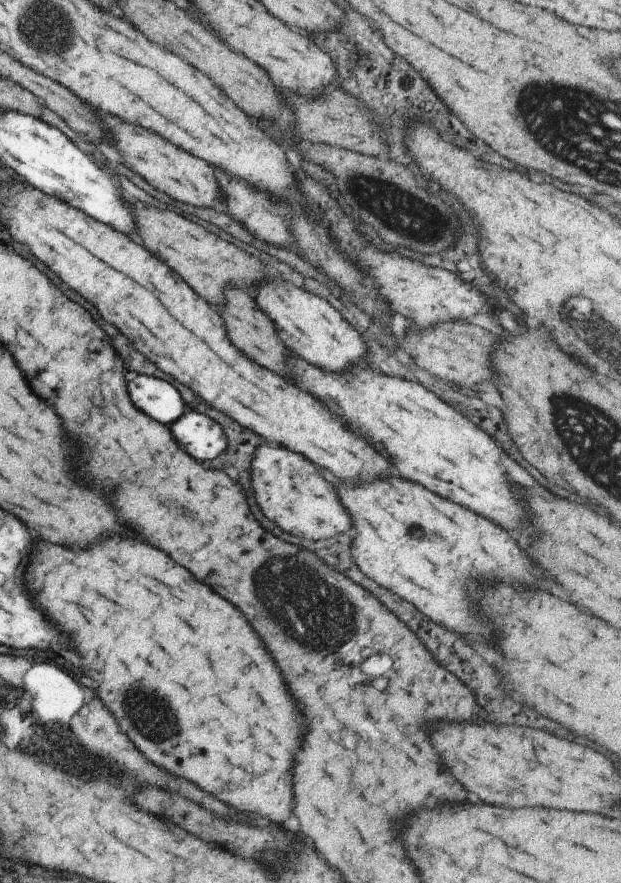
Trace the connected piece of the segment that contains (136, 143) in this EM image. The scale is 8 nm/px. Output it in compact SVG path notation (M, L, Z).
M99 112L97 118L109 128L109 134L111 134L109 142L117 150L117 154L121 158L121 164L125 168L133 170L135 174L143 176L143 180L147 184L161 190L163 194L174 201L185 202L185 204L191 204L195 208L199 208L199 206L201 208L211 208L219 200L217 184L213 180L211 168L203 160L175 148L173 144L165 142L161 136L157 136L149 130L141 130L141 126L121 122L119 118L115 118L111 114L101 114Z

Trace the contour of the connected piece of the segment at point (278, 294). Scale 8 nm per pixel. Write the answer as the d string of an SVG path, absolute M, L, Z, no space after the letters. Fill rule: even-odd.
M267 271L262 281L244 290L247 290L258 309L273 322L283 344L299 354L305 362L317 364L323 370L341 372L365 354L365 344L361 342L359 334L339 316L339 312L327 300L299 290L297 286L283 282L279 276L269 276Z

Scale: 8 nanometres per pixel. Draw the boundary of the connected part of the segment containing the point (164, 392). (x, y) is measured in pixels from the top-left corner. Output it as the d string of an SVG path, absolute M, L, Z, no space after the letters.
M153 375L135 376L127 384L127 392L137 410L164 425L176 421L187 409L177 390L171 384L153 378Z

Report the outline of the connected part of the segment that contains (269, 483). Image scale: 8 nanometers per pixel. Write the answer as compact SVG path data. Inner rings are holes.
M259 446L251 458L251 490L263 516L283 532L305 540L331 538L349 528L349 516L341 508L333 486L299 454L279 446ZM265 484L265 496L263 496Z

